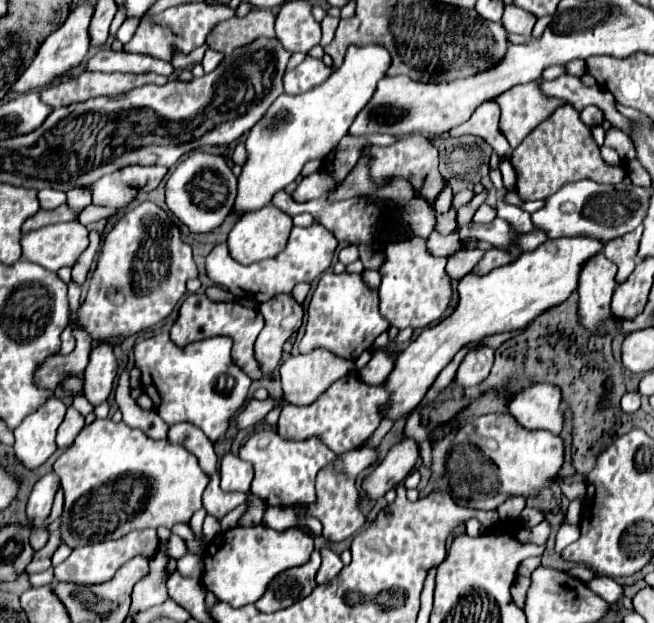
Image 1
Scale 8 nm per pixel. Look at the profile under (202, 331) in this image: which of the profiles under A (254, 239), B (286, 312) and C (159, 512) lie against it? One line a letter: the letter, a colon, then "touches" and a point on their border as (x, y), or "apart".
A: apart
B: touches (256, 338)
C: apart

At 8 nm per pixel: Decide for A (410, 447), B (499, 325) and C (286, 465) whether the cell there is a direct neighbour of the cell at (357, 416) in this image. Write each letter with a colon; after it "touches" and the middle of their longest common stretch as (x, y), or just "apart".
A: apart
B: touches (387, 392)
C: touches (306, 438)

